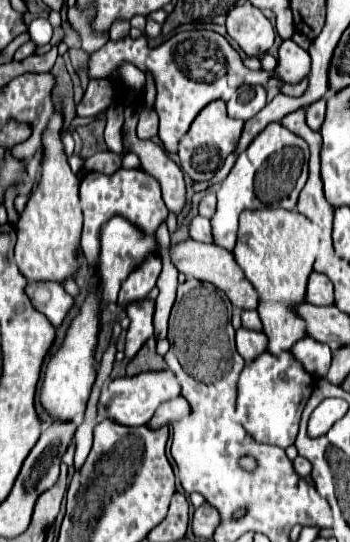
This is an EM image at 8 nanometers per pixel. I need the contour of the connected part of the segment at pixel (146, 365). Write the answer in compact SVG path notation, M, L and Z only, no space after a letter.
M150 337L142 349L136 353L136 357L128 363L126 367L126 375L138 375L142 371L160 371L160 369L166 369L166 361L162 355L156 353L156 337Z

